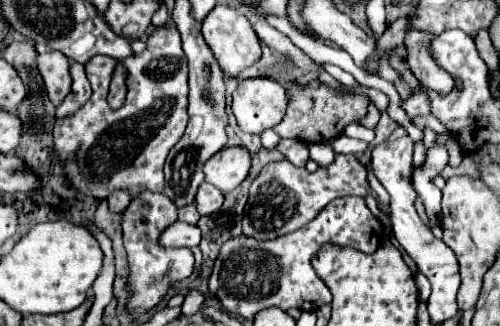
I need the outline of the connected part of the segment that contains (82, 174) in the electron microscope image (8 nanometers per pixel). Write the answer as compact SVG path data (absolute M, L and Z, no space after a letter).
M174 25L156 27L146 41L146 49L122 61L130 75L126 79L126 103L118 111L106 103L116 63L108 55L94 55L84 65L92 83L92 97L72 115L56 119L52 131L54 153L64 167L66 179L72 189L92 199L108 199L114 191L126 191L130 197L144 191L162 193L162 165L188 123L188 69L184 69L180 33Z

